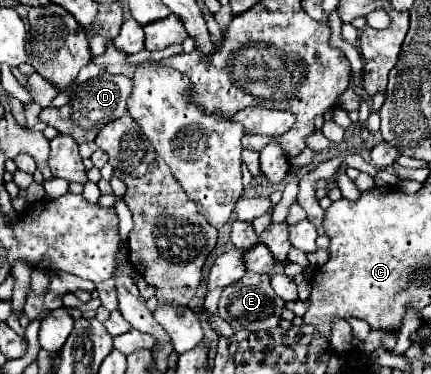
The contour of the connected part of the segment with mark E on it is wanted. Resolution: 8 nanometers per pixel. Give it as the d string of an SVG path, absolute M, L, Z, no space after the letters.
M250 271L244 273L240 283L232 283L232 287L226 287L222 293L222 299L218 303L220 317L228 321L236 331L248 329L248 331L260 331L260 329L272 329L278 325L280 311L284 309L284 301L272 291L270 277L268 275L252 275Z

